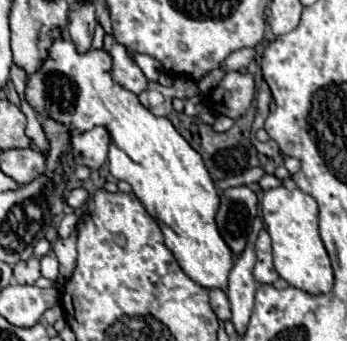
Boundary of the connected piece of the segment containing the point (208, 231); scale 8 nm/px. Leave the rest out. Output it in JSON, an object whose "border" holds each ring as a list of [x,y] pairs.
{"border":[[[60,37],[52,41],[48,57],[28,77],[24,97],[40,119],[50,117],[60,125],[66,125],[66,129],[70,129],[70,133],[74,135],[90,131],[96,125],[104,125],[110,133],[108,171],[114,175],[114,179],[126,181],[132,187],[134,195],[140,199],[148,215],[158,223],[164,235],[164,243],[174,253],[180,269],[202,287],[226,289],[228,273],[234,265],[234,255],[216,229],[214,217],[218,211],[218,191],[204,167],[202,157],[188,145],[188,141],[174,129],[174,125],[166,117],[152,115],[138,101],[138,95],[128,89],[122,89],[122,85],[112,79],[110,69],[112,57],[104,49],[88,49],[86,53],[80,53],[72,39]]]}

